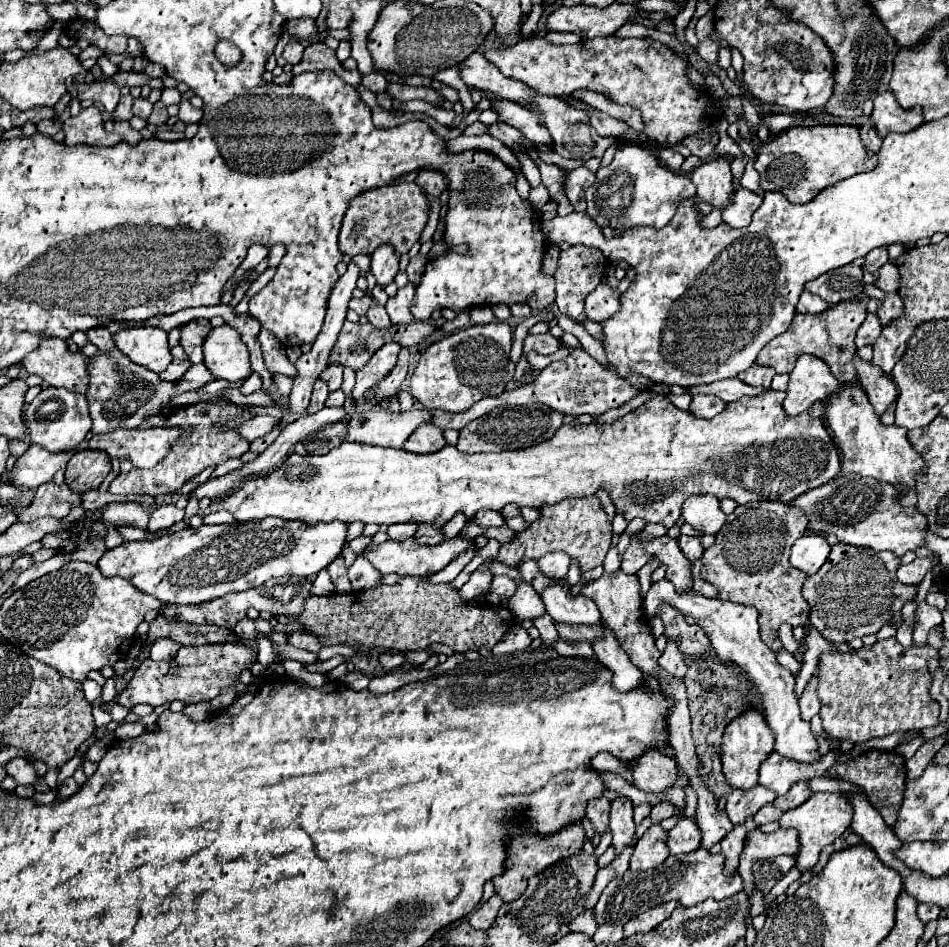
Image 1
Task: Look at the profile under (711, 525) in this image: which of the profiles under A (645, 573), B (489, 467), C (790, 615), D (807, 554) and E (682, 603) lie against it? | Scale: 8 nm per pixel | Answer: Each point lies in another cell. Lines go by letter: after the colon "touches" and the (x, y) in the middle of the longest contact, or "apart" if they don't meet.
A: apart
B: touches (695, 494)
C: touches (721, 526)
D: apart
E: apart

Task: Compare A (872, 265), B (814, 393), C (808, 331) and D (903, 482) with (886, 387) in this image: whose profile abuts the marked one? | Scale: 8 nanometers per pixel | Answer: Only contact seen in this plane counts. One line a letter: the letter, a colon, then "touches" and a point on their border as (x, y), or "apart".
A: apart
B: apart
C: touches (855, 367)
D: touches (869, 402)

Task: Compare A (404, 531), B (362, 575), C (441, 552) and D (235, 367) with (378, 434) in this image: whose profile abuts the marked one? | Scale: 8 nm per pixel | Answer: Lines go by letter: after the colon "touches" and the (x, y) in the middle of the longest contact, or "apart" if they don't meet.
A: apart
B: apart
C: apart
D: apart

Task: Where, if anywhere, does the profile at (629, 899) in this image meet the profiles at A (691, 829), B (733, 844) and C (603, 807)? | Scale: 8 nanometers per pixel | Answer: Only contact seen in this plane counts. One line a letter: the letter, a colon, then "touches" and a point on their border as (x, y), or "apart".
A: touches (684, 853)
B: touches (724, 866)
C: apart

